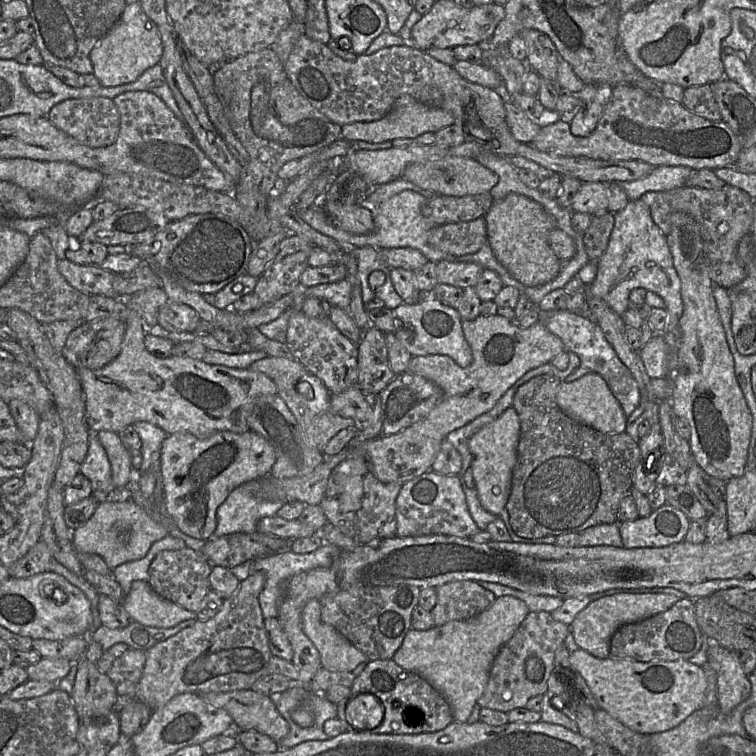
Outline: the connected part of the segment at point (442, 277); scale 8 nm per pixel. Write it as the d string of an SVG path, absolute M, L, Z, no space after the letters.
M441 260L435 265L438 284L449 284L462 289L475 287L484 270L474 262Z

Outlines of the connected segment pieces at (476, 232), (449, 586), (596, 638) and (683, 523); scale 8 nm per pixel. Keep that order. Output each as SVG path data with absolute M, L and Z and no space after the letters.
M484 217L472 221L435 226L428 233L428 244L453 256L478 252L487 242Z
M473 580L453 581L435 589L437 602L431 610L435 626L470 619L490 607L496 599L494 593Z
M619 593L604 596L591 601L586 608L576 615L570 625L570 632L573 634L578 648L597 658L605 659L610 656L611 639L618 628L662 613L672 607L678 600L677 596L661 593Z
M664 504L647 517L619 523L623 548L665 547L682 542L690 523L682 511Z

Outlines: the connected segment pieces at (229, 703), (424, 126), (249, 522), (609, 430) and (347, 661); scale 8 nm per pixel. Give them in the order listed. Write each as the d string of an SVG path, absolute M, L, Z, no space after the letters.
M254 690L199 694L207 703L227 711L236 730L256 730L280 742L289 732L286 719L276 709L271 697Z
M402 95L394 102L390 112L380 120L342 125L341 136L349 142L361 140L369 143L381 143L399 138L414 138L426 132L435 133L452 124L454 124L454 117L450 112L423 104L409 95Z
M239 486L218 507L217 526L213 536L218 537L235 532L254 532L262 518L276 516L284 503L286 502L259 500Z
M588 373L576 381L561 381L557 389L557 403L560 409L573 420L606 434L623 433L627 417L619 401L611 392L606 381L597 373Z
M311 599L304 606L302 611L302 627L306 636L319 651L321 666L330 671L352 672L361 663L375 661L369 660L361 650L355 647L335 627L322 620L319 599Z

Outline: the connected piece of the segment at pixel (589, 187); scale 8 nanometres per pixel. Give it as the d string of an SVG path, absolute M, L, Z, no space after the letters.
M585 182L575 194L571 209L592 216L608 211L608 187L603 182Z

